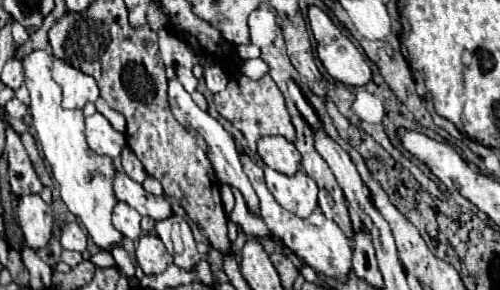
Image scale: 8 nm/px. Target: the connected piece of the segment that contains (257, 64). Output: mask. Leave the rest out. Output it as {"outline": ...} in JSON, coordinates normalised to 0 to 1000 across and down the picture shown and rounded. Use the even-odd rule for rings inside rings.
{"outline":[[[522,200],[494,203],[494,214],[486,221],[486,248],[490,248],[498,269],[522,269],[522,262],[534,255],[536,245],[536,224],[522,207]]]}

